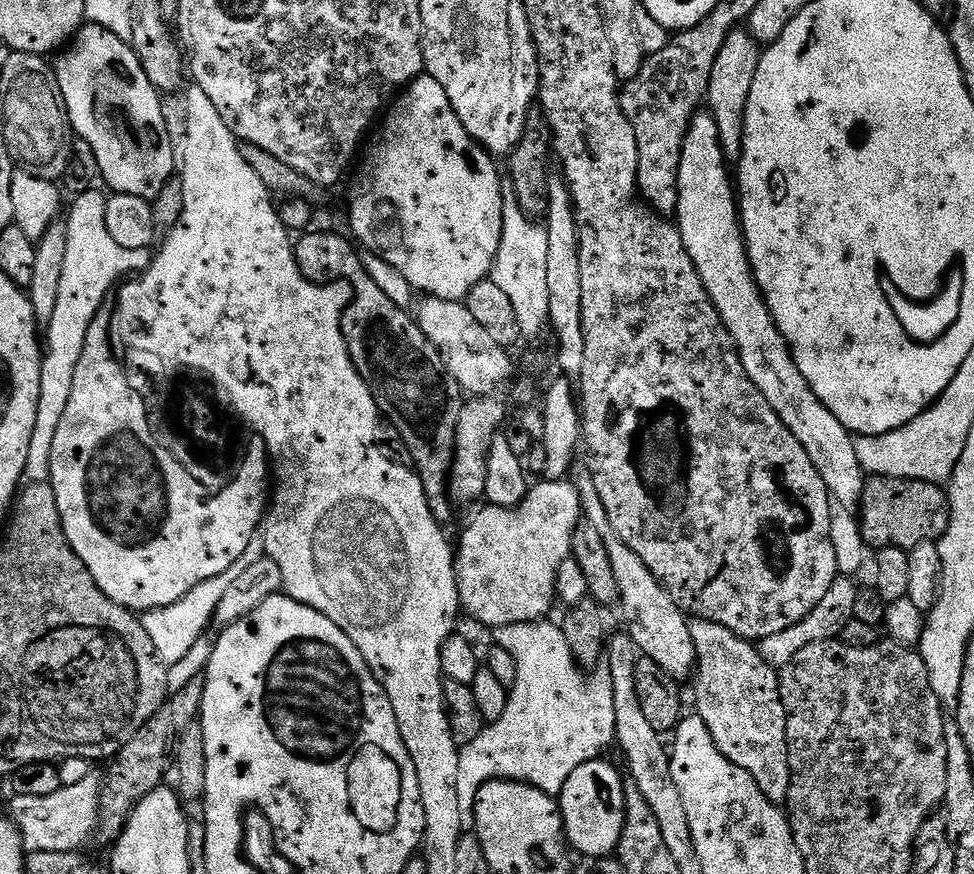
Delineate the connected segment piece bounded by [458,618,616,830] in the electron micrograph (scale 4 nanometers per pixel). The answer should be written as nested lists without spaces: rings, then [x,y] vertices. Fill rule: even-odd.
[[[551,619],[537,620],[534,624],[511,624],[495,629],[495,643],[506,654],[514,658],[518,666],[518,678],[508,693],[506,714],[500,720],[493,720],[474,738],[474,742],[463,745],[458,758],[458,807],[462,813],[465,830],[473,827],[476,819],[476,799],[478,790],[491,780],[521,780],[523,784],[542,790],[547,796],[559,797],[566,778],[591,760],[599,760],[608,747],[613,747],[616,739],[614,722],[614,686],[610,682],[610,670],[597,666],[586,674],[570,654],[570,645],[559,623],[551,624]]]

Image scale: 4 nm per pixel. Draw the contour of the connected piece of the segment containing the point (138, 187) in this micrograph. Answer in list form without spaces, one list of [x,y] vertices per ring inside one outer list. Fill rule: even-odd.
[[[85,23],[70,44],[55,57],[54,67],[73,133],[90,142],[103,183],[108,183],[113,193],[155,200],[178,168],[178,152],[172,149],[168,120],[160,105],[161,93],[146,78],[131,43],[118,38],[118,34]]]

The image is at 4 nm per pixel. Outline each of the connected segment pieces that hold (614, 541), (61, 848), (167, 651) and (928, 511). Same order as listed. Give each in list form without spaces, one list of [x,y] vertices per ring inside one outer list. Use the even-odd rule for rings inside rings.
[[[577,467],[574,472],[574,483],[576,493],[580,495],[580,507],[582,516],[587,523],[598,530],[598,534],[606,542],[606,554],[610,554],[610,566],[614,569],[614,576],[618,578],[620,590],[619,607],[624,607],[624,620],[628,635],[634,638],[643,655],[649,656],[666,674],[670,674],[677,682],[684,682],[684,679],[693,675],[696,666],[696,651],[692,641],[692,629],[689,617],[670,598],[670,594],[660,585],[658,578],[650,574],[646,562],[618,538],[618,534],[610,526],[610,518],[602,506],[602,498],[592,481],[591,471],[587,467]]]
[[[93,774],[74,782],[74,786],[61,786],[46,798],[12,796],[10,815],[20,839],[28,852],[75,852],[97,831],[100,823],[100,789],[102,780]]]
[[[258,534],[254,538],[250,538],[250,546],[246,546],[246,550],[240,555],[238,562],[234,562],[234,566],[230,566],[230,570],[218,574],[218,578],[210,578],[206,582],[194,586],[194,590],[190,590],[190,594],[186,594],[181,600],[170,606],[155,608],[143,613],[142,619],[146,634],[150,634],[150,642],[154,642],[154,650],[165,664],[169,666],[180,664],[195,650],[196,643],[203,638],[204,631],[208,628],[208,623],[211,625],[215,621],[218,602],[222,602],[227,588],[242,575],[242,570],[247,570],[253,562],[258,562],[258,558],[262,558],[265,554],[263,535]]]
[[[868,476],[865,479],[858,519],[864,543],[869,549],[907,550],[918,546],[918,542],[936,540],[946,534],[951,517],[952,508],[948,505],[947,491],[939,484],[885,476]]]

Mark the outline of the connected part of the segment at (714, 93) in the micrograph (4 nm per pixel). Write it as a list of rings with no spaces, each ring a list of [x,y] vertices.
[[[747,30],[731,32],[722,42],[722,50],[718,50],[718,58],[714,58],[714,70],[710,74],[707,111],[712,113],[718,126],[718,138],[724,151],[724,159],[729,162],[739,161],[744,149],[744,115],[746,102],[750,98],[750,86],[754,86],[754,74],[758,74],[761,47]]]

